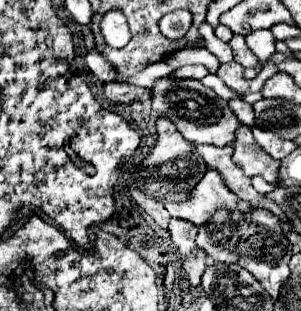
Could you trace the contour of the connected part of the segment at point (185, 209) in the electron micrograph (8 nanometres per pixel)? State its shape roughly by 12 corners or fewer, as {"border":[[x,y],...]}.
{"border":[[208,170],[180,202],[164,204],[174,218],[200,226],[226,206],[250,212],[216,170]]}

